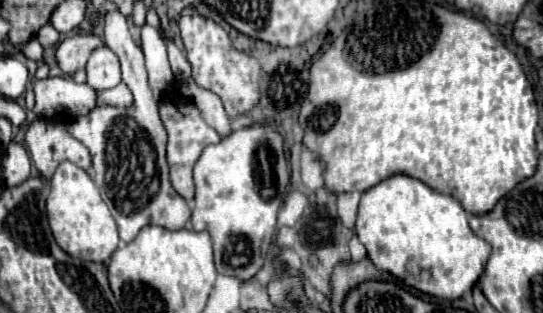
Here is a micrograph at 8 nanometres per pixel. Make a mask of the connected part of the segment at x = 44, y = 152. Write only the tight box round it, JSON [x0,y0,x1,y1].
[24,119,92,181]

